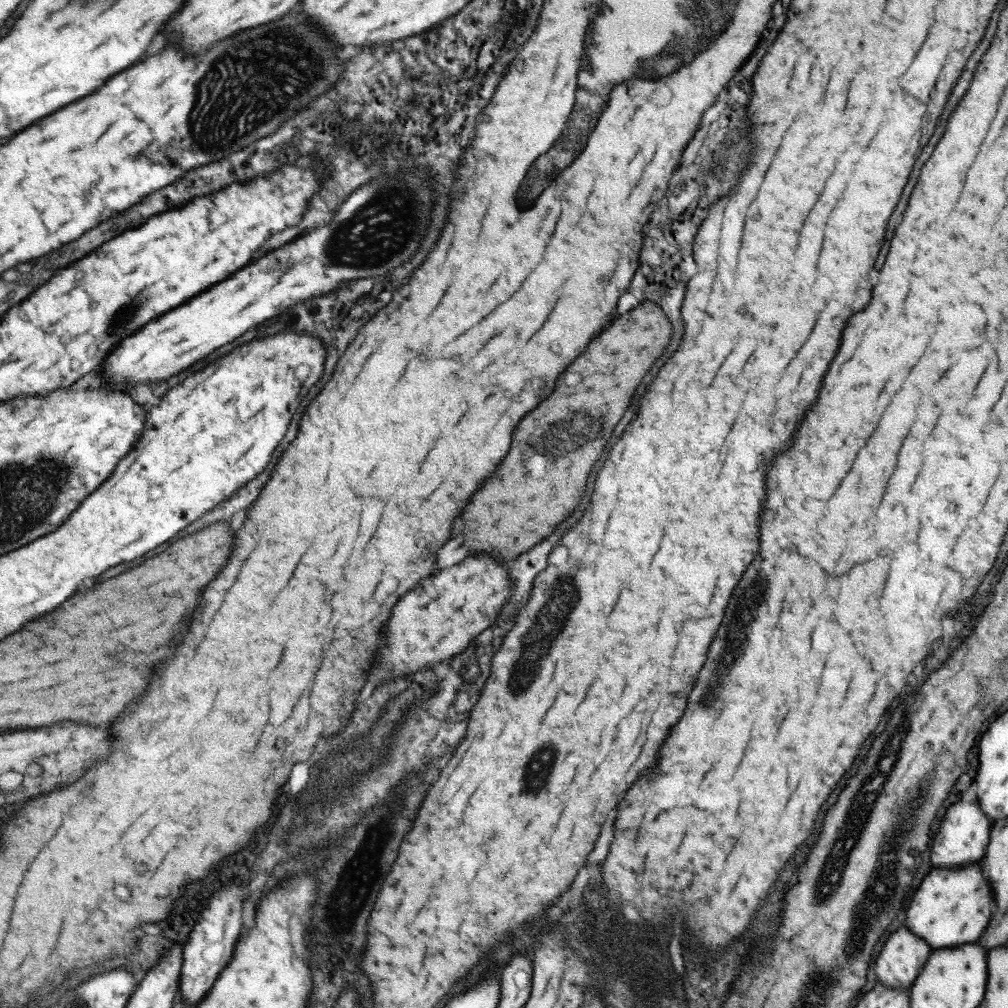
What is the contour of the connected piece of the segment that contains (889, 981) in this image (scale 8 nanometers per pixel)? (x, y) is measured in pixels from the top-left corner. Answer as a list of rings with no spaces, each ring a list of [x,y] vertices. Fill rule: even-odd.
[[[898,927],[887,936],[877,954],[876,982],[889,988],[909,988],[931,951],[930,946],[907,927]]]

